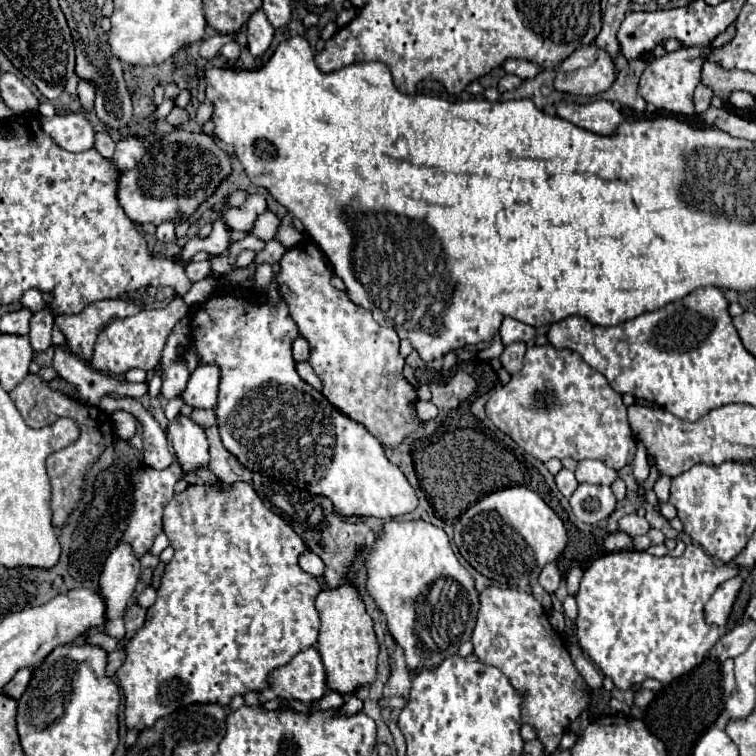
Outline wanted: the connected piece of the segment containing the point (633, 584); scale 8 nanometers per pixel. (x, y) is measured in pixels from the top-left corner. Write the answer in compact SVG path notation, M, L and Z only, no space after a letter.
M688 544L680 558L650 556L648 552L614 552L598 558L582 576L578 602L578 640L588 658L612 678L618 690L630 690L640 686L648 678L656 678L664 684L680 678L696 664L704 660L708 650L720 638L720 628L704 622L704 604L714 594L718 584L736 576L738 568L732 564L714 566L712 558L698 546Z

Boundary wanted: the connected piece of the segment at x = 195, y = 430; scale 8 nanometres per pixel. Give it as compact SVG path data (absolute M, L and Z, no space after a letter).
M178 414L168 426L168 438L172 440L176 458L184 470L198 470L208 462L208 440L204 428L190 420L190 416Z

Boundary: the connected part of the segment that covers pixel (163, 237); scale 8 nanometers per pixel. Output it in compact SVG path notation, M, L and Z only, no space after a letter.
M164 222L156 230L158 242L174 242L174 222Z

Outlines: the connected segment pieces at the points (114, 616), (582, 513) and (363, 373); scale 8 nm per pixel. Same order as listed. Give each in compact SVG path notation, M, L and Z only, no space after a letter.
M120 542L108 556L102 574L100 574L100 594L108 606L108 622L104 630L122 640L126 636L124 628L124 608L130 600L136 582L140 578L140 560L136 558L132 546L128 542Z
M578 484L578 488L570 496L570 506L578 520L586 524L600 524L614 512L616 498L610 486Z
M294 246L286 250L286 254L280 258L280 272L276 276L276 282L280 288L280 296L288 306L290 318L298 326L300 336L304 336L310 344L308 362L324 384L322 394L346 416L364 424L384 446L396 446L406 434L420 426L414 416L414 386L408 384L408 380L402 376L404 358L398 352L400 338L394 328L380 326L372 318L370 310L356 306L346 292L336 290L330 282L330 276L332 272L328 270L328 264L324 262L324 256L318 246Z

